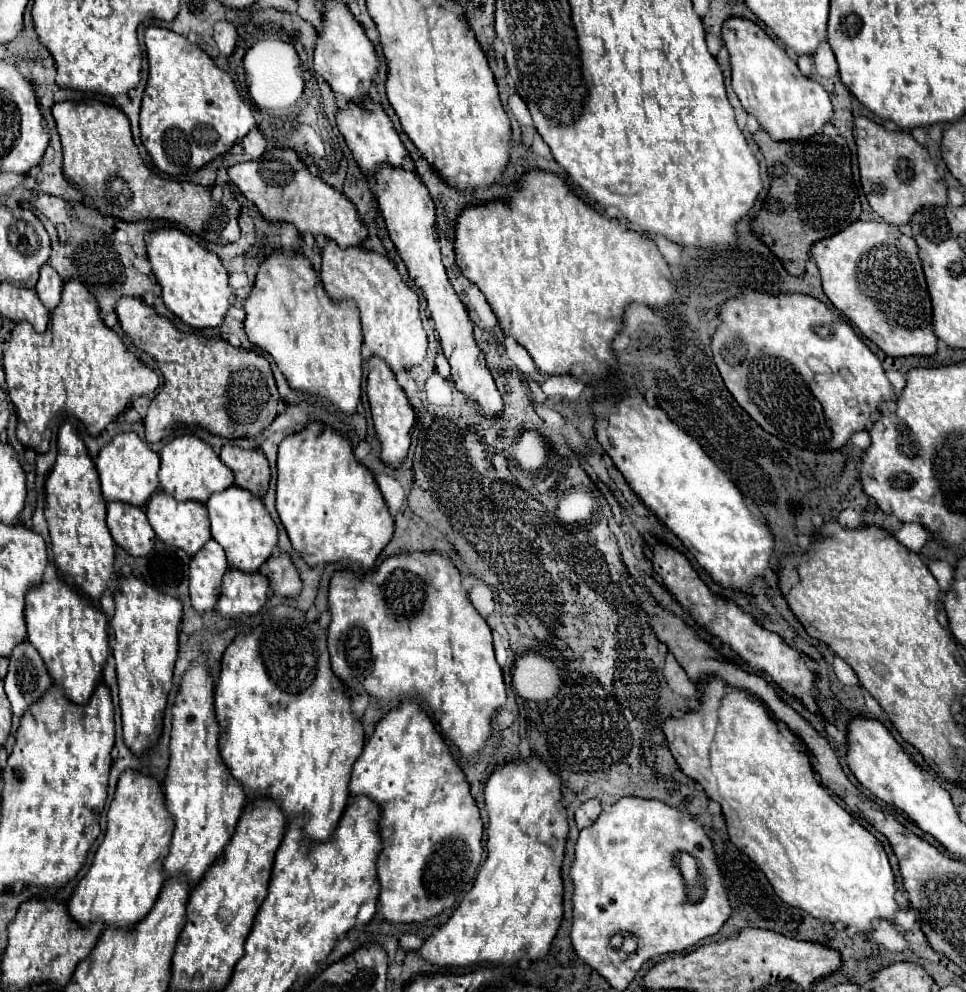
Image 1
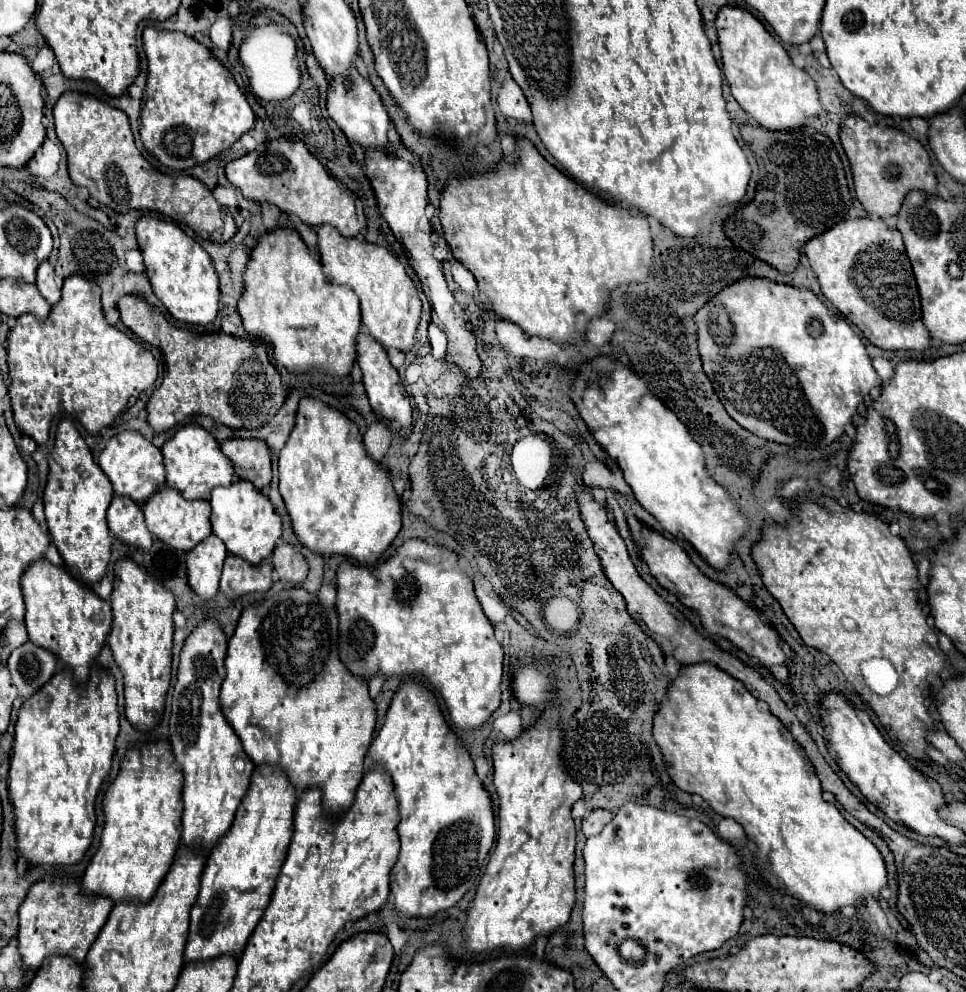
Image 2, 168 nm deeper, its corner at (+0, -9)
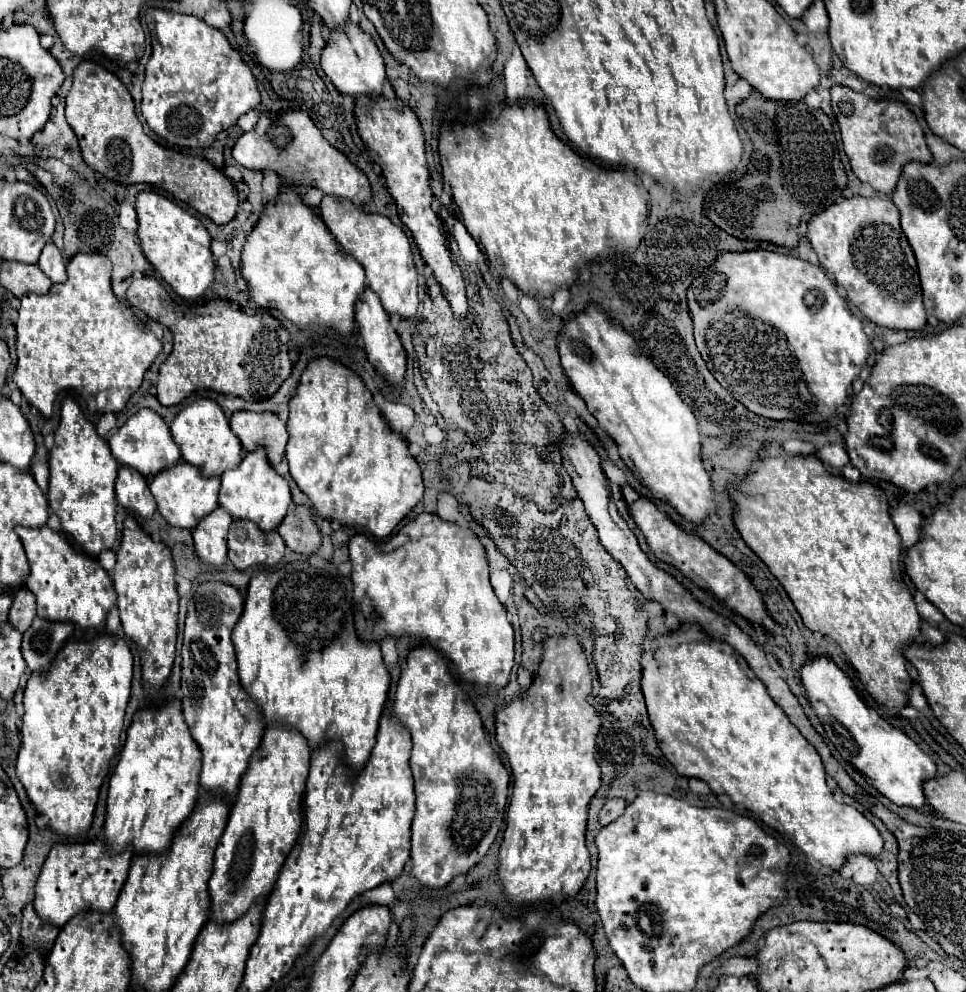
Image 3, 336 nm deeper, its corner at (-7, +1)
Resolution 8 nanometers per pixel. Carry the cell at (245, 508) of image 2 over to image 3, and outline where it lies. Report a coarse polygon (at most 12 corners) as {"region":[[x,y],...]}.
{"region":[[263,449],[221,475],[219,505],[263,531],[283,521],[289,483]]}

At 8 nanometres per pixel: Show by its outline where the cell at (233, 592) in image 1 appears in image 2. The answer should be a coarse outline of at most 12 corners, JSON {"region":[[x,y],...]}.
{"region":[[228,555],[220,593],[238,601],[266,593],[272,583],[268,561],[252,567]]}

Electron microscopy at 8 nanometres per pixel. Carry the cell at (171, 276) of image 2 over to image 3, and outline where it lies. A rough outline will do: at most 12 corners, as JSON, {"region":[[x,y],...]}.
{"region":[[141,191],[139,245],[183,299],[215,277],[203,223]]}

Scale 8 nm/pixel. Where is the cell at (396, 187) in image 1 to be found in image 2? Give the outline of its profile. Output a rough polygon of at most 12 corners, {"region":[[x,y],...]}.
{"region":[[404,145],[366,151],[380,215],[448,337],[448,361],[478,379],[464,309],[432,255],[428,183]]}

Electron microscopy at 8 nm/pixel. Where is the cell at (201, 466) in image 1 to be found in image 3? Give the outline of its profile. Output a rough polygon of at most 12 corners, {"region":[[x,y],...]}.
{"region":[[201,397],[171,423],[183,461],[207,477],[235,469],[243,445]]}

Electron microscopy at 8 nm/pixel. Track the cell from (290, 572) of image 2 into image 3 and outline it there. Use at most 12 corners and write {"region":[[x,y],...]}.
{"region":[[291,503],[277,527],[285,545],[313,555],[321,531],[313,509]]}

